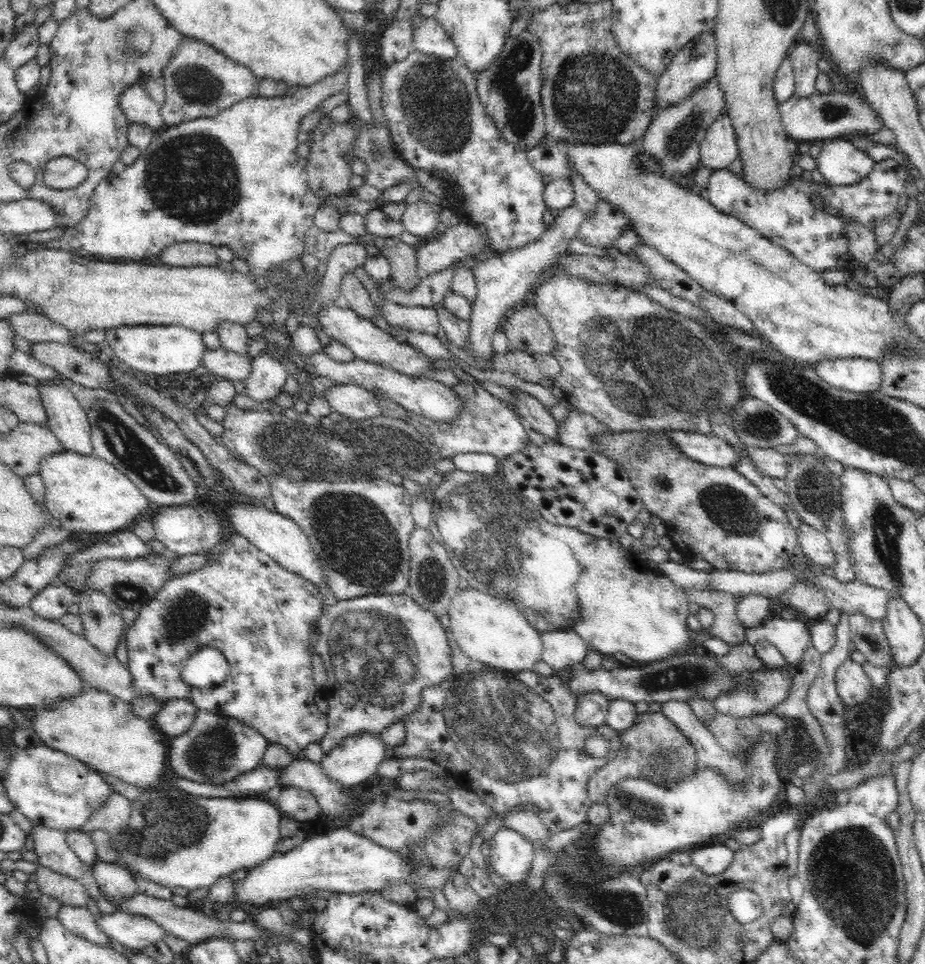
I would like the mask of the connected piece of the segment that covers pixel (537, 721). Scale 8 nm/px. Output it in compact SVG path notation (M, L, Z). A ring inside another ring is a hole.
M452 631L447 632L447 638L451 646L452 674L440 684L422 690L422 704L404 720L406 740L392 750L392 757L429 758L445 768L452 778L456 774L466 778L466 760L470 760L470 782L466 780L463 787L476 793L494 813L500 814L514 805L532 802L538 808L539 819L548 832L568 830L586 822L586 812L592 804L587 793L588 779L616 756L621 748L620 733L606 723L594 727L580 726L574 718L577 696L570 692L556 673L544 677L528 669L510 678L510 672L466 656ZM593 736L602 736L606 741L608 753L602 758L595 758L586 752L585 742Z

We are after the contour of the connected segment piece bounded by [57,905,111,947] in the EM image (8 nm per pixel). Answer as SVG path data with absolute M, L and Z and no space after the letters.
M62 905L57 917L70 933L100 947L111 946L111 940L100 930L94 916L86 907Z

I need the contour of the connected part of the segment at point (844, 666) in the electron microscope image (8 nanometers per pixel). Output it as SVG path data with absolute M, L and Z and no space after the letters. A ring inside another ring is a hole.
M845 660L835 672L837 693L848 706L872 701L872 682L862 669L862 664Z

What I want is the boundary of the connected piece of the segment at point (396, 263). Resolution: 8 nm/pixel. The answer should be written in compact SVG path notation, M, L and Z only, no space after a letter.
M364 234L360 237L362 244L374 244L379 248L379 255L388 258L391 265L391 278L403 291L411 291L420 281L421 273L413 258L412 246L400 240L399 237L378 237Z

